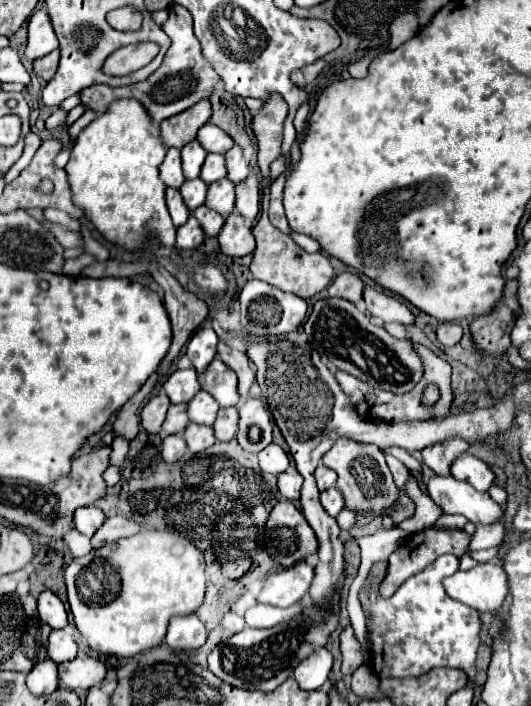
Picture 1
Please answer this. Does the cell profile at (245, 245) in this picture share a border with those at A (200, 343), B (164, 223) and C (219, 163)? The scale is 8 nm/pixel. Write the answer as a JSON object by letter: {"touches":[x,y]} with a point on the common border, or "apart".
{"A":"apart","B":"apart","C":"apart"}

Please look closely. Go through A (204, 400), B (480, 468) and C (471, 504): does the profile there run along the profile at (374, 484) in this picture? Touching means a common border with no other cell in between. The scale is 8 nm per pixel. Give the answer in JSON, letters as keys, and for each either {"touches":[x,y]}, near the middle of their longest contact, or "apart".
{"A":"apart","B":"apart","C":"apart"}

